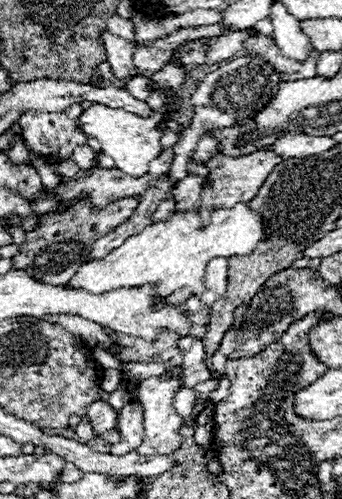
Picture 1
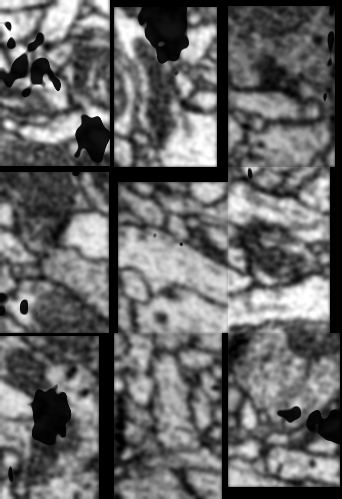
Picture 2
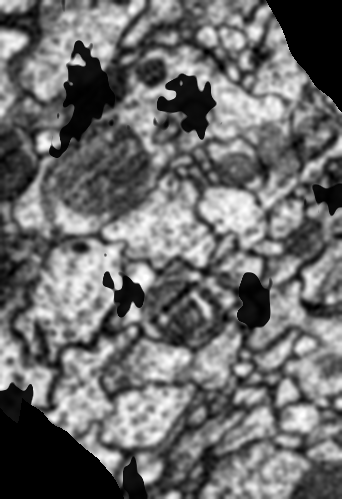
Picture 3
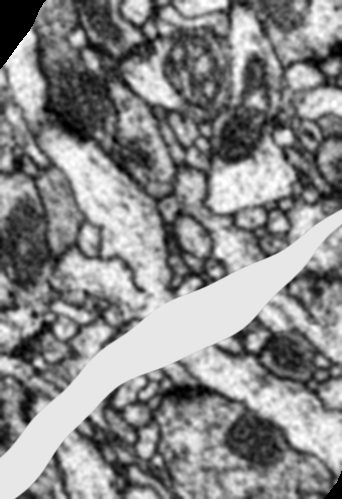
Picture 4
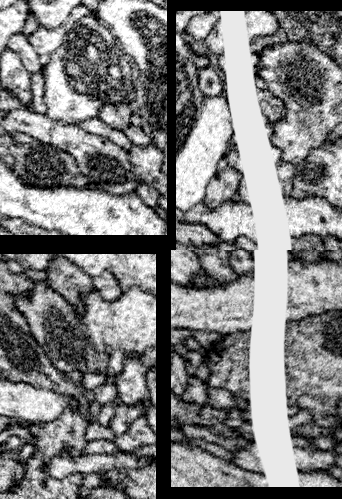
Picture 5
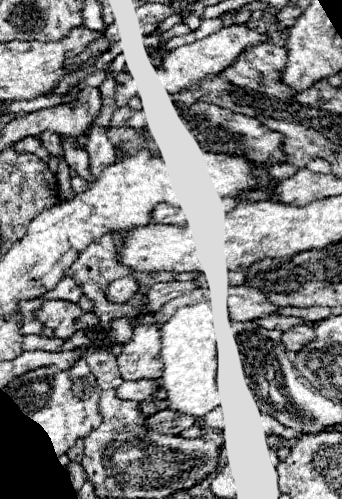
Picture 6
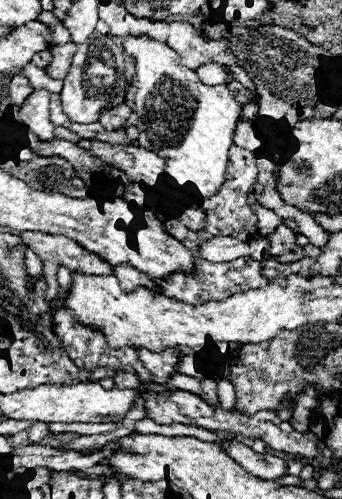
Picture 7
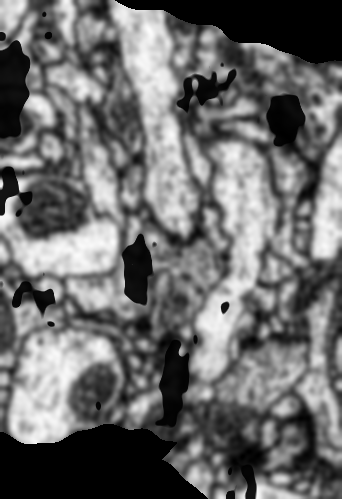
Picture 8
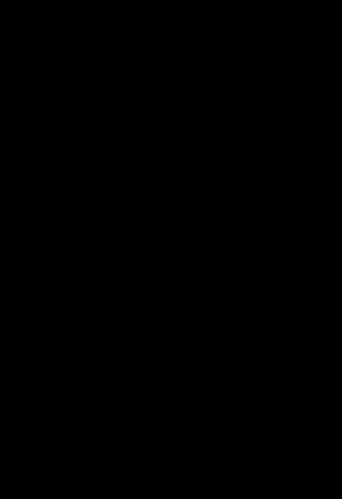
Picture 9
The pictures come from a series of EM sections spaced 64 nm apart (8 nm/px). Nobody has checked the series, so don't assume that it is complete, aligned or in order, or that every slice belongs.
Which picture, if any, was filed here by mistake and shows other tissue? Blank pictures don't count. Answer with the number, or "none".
3

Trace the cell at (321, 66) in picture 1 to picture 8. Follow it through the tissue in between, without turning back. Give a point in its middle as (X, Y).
(84, 90)

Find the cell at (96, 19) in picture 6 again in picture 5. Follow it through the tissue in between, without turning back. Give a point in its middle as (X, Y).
(93, 481)

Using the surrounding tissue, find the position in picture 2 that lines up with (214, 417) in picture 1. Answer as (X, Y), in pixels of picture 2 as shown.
(121, 411)

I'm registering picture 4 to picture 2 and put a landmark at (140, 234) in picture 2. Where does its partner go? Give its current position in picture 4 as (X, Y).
(136, 200)

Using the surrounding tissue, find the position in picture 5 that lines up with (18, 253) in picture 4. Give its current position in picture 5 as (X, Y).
(62, 345)

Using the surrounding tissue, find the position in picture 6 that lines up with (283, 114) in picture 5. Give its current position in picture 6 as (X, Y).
(134, 425)

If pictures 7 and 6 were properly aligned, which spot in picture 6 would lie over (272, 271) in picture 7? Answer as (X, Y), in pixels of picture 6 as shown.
(60, 291)

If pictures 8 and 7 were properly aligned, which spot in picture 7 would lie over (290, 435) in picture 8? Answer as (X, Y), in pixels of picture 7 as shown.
(311, 409)

